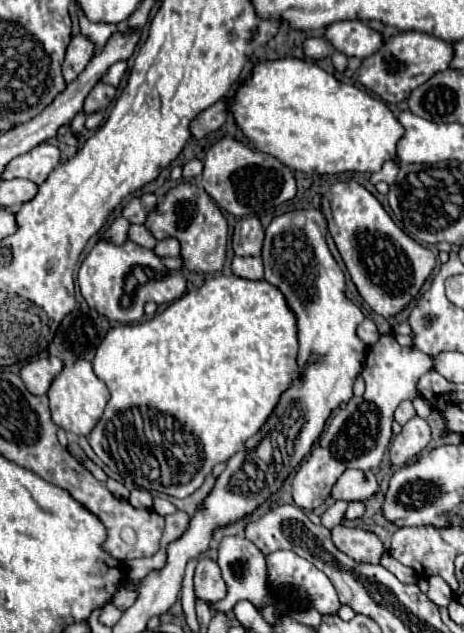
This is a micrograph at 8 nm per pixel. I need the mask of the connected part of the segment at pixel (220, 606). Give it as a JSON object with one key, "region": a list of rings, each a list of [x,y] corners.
{"region":[[[223,537],[221,545],[219,545],[219,557],[217,557],[217,565],[221,567],[221,575],[223,581],[227,585],[227,597],[219,603],[215,603],[215,611],[227,611],[227,615],[231,615],[233,607],[237,601],[251,601],[257,609],[263,609],[267,605],[273,605],[273,599],[269,595],[269,587],[267,587],[267,569],[265,569],[265,555],[245,537]]]}

